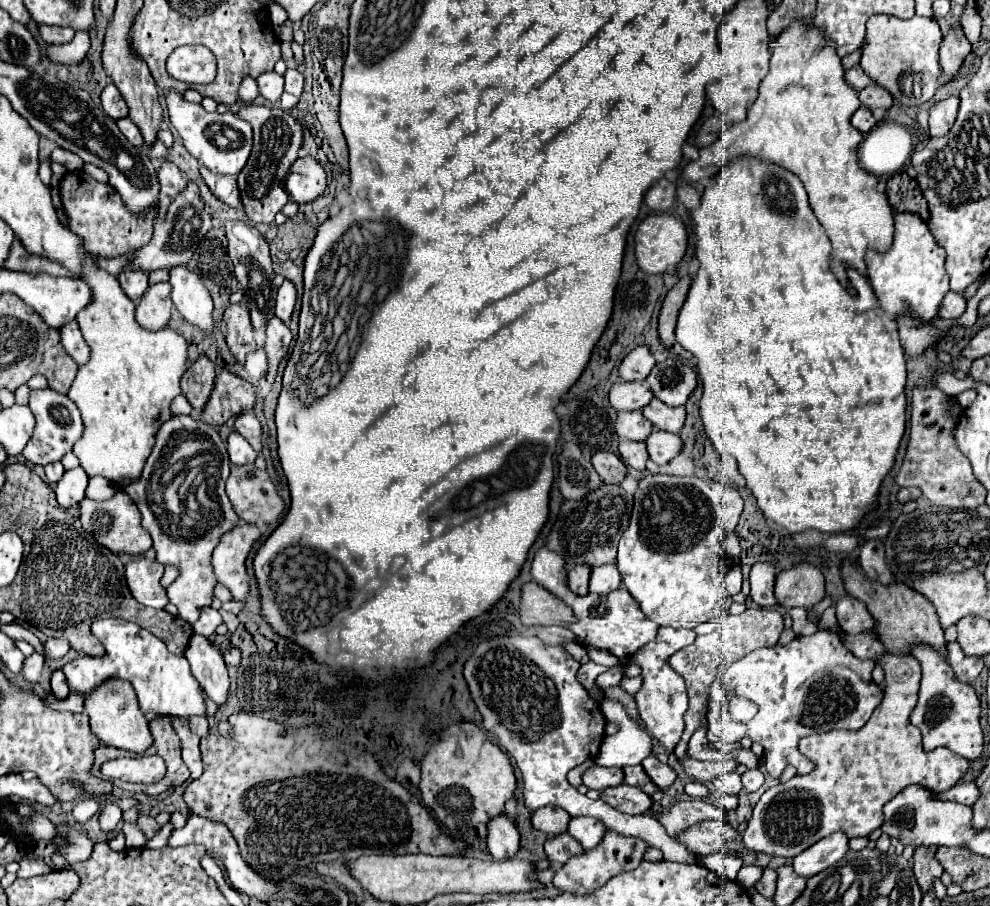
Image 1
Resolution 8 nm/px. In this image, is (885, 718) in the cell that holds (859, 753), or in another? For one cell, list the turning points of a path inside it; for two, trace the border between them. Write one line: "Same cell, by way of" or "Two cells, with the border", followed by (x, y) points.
Same cell, by way of (872, 724)

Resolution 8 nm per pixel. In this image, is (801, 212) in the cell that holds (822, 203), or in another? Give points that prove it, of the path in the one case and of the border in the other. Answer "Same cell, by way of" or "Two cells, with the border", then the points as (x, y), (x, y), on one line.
Two cells, with the border (775, 165), (789, 170), (802, 181), (809, 198), (809, 203), (814, 209), (814, 214), (824, 227), (832, 243), (833, 258)

